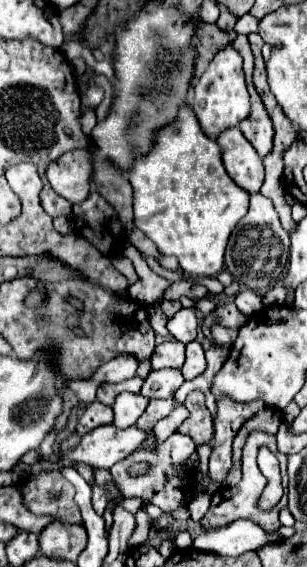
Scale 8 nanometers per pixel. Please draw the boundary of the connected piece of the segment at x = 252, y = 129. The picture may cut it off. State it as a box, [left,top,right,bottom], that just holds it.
[240,72,274,156]

